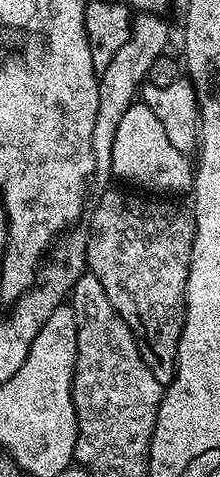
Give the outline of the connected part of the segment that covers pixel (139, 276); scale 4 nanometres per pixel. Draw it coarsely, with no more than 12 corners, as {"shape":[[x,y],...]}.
{"shape":[[107,189],[86,266],[168,384],[194,215]]}

